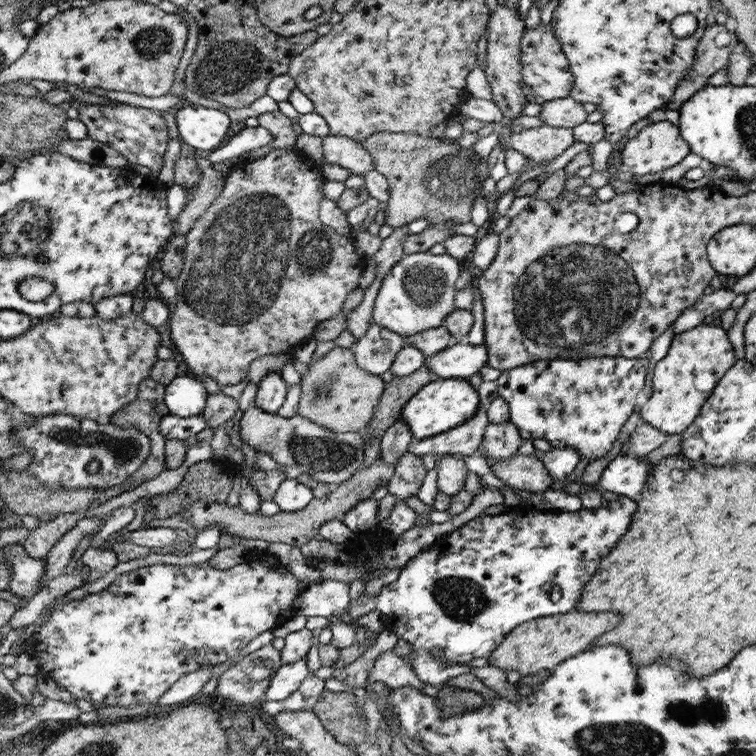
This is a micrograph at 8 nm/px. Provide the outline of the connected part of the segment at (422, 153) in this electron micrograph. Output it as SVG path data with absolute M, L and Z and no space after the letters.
M381 132L368 136L366 140L360 141L360 145L364 145L364 149L368 150L371 154L374 162L374 169L380 172L380 174L383 174L389 181L390 200L388 200L388 207L385 210L385 223L388 224L388 226L398 227L409 225L411 222L418 220L418 218L428 218L428 220L430 220L430 226L442 224L442 222L446 222L446 220L450 220L450 222L454 222L454 220L456 220L458 224L466 224L466 222L470 222L470 212L472 212L472 206L474 206L475 199L479 196L480 186L486 178L490 178L488 160L481 160L480 156L474 153L474 149L472 149L472 147L464 148L458 142L448 143L447 141L442 141L440 137L432 137L432 135L428 135L427 133L390 132Z

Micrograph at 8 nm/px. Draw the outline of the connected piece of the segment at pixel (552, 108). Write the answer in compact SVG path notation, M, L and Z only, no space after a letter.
M572 96L549 100L540 105L538 118L544 122L544 125L552 126L552 128L573 129L586 121L587 113L582 105Z

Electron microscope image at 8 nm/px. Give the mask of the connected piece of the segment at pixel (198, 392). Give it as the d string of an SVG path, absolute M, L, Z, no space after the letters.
M177 376L165 386L165 404L170 415L188 418L201 414L209 396L200 377Z

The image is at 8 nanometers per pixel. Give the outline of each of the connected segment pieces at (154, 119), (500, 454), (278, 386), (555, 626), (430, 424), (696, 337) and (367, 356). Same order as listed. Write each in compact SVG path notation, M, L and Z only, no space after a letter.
M130 103L86 104L78 110L78 120L86 125L88 138L107 144L116 150L126 158L131 167L146 168L146 171L154 177L160 174L164 166L164 154L170 142L166 122L162 120L162 112Z
M510 420L499 424L488 423L484 428L478 454L492 463L502 463L520 455L518 450L522 446L522 442L524 440L520 437L518 428Z
M272 371L260 379L258 393L252 403L266 413L278 413L286 402L288 386L282 379L281 371Z
M571 610L569 613L543 616L520 624L508 632L502 644L488 656L490 665L504 669L506 674L518 673L522 676L540 672L553 671L560 662L586 650L608 630L620 624L622 616L618 612L584 612Z
M439 379L425 384L416 395L409 398L408 403L403 407L400 420L404 420L409 425L414 438L424 439L461 426L473 418L479 408L479 393L468 380Z
M702 323L687 331L675 334L667 355L654 366L652 394L649 395L648 402L640 408L639 412L642 421L649 423L653 428L660 430L667 436L684 433L698 416L707 398L712 395L718 381L729 368L732 368L737 359L735 348L730 342L727 332L721 326L715 327L713 324Z
M372 322L364 335L352 345L351 352L362 370L381 375L390 370L392 362L404 346L404 337Z

